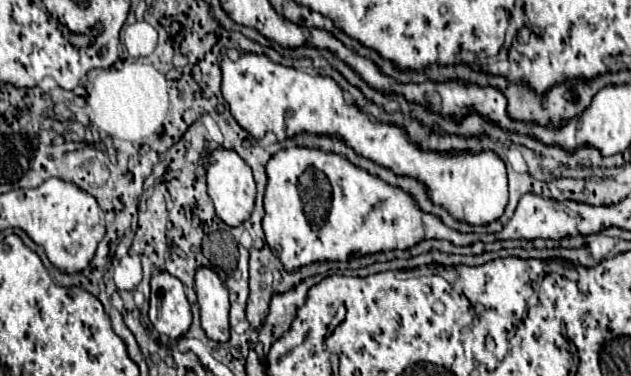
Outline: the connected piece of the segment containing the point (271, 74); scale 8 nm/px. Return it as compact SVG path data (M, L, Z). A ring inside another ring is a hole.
M242 54L236 62L230 58L222 58L222 94L224 100L230 106L232 118L254 138L260 140L266 132L272 132L278 142L284 142L286 138L294 138L302 132L314 134L314 136L336 136L346 146L350 146L356 154L372 160L378 166L384 166L392 170L396 176L412 176L426 188L428 198L432 204L442 206L454 220L466 222L470 226L486 226L498 220L504 214L504 208L508 204L508 184L506 184L506 166L494 152L480 152L480 154L436 154L436 152L422 152L418 146L410 144L404 136L404 130L400 130L394 124L382 124L370 120L364 112L360 112L356 106L350 106L340 86L328 78L318 74L302 74L300 70L286 68L282 64L274 64L266 56L256 54Z

